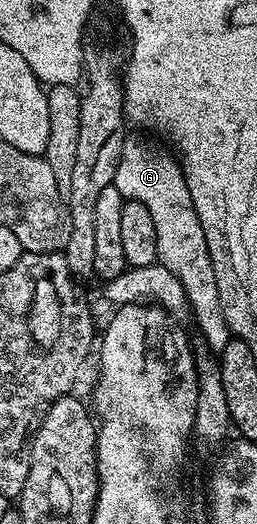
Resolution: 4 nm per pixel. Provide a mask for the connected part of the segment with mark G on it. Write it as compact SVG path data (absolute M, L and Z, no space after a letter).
M127 142L122 145L122 157L116 166L113 184L120 190L123 201L135 200L148 206L148 214L152 214L152 223L156 226L158 263L172 270L180 286L184 286L184 294L190 303L189 313L204 336L203 343L211 352L221 354L232 338L232 330L220 307L220 290L216 290L212 258L206 249L200 218L196 218L192 206L192 194L188 194L182 165L173 155L165 156L146 144Z

